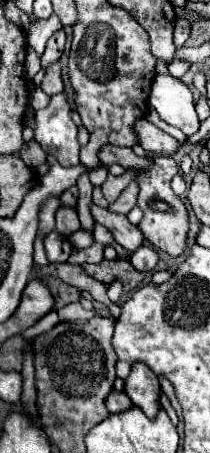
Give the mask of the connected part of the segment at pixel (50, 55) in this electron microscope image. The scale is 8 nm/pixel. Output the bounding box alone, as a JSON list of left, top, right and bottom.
[42,29,66,67]

